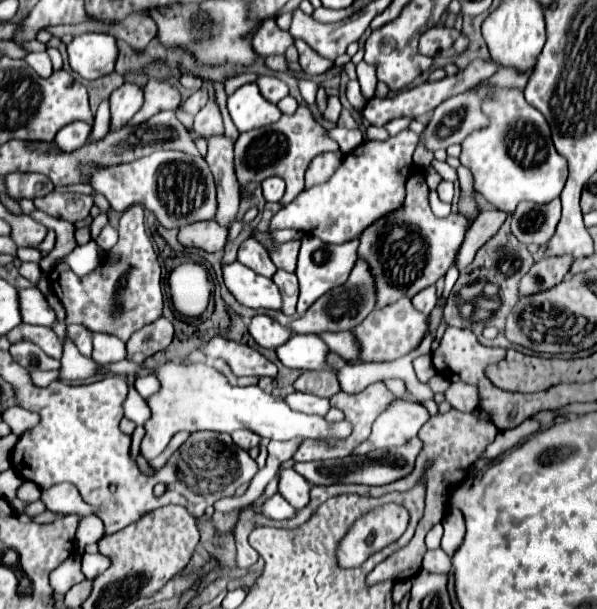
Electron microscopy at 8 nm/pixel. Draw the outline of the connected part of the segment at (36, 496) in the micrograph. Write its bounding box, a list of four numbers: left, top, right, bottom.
[17,480,41,502]

